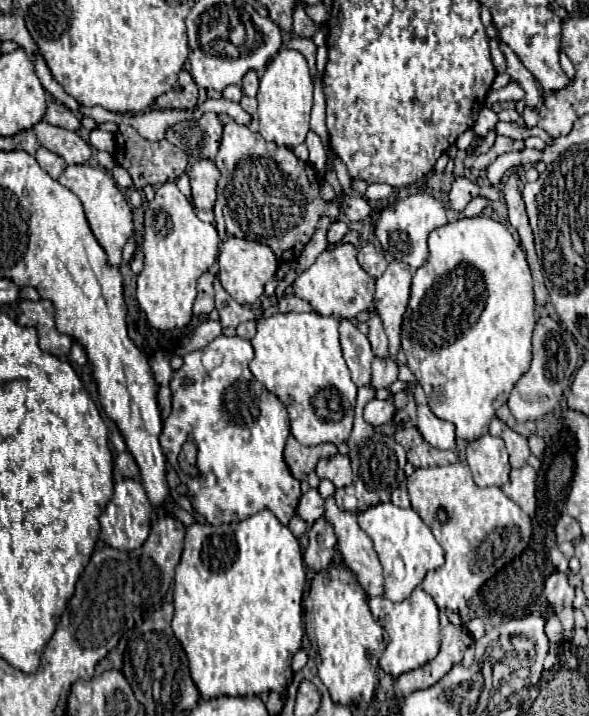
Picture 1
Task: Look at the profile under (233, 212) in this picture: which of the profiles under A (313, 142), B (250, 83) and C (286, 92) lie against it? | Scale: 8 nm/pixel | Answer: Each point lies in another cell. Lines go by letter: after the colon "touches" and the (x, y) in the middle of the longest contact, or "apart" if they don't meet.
A: touches (314, 169)
B: apart
C: touches (272, 142)

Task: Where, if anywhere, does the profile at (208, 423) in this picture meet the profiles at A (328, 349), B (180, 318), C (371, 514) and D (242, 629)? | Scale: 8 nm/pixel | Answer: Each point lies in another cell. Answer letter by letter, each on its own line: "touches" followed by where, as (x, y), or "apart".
A: touches (267, 388)
B: apart
C: apart
D: touches (251, 516)

